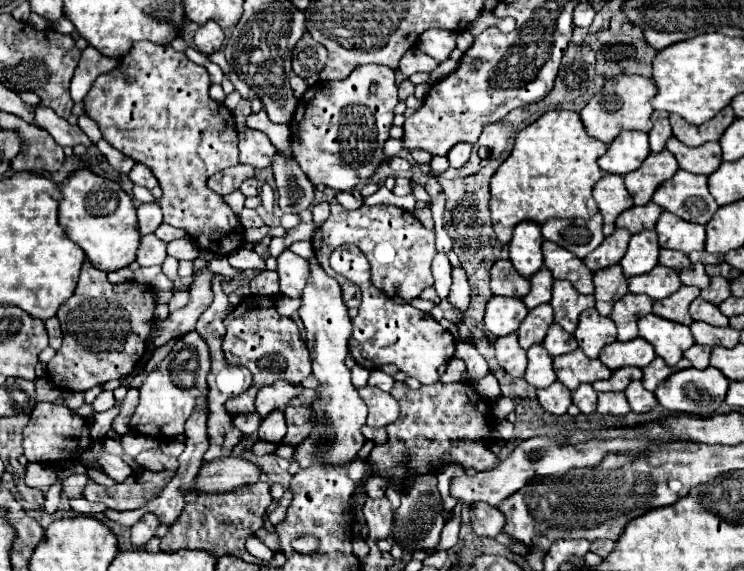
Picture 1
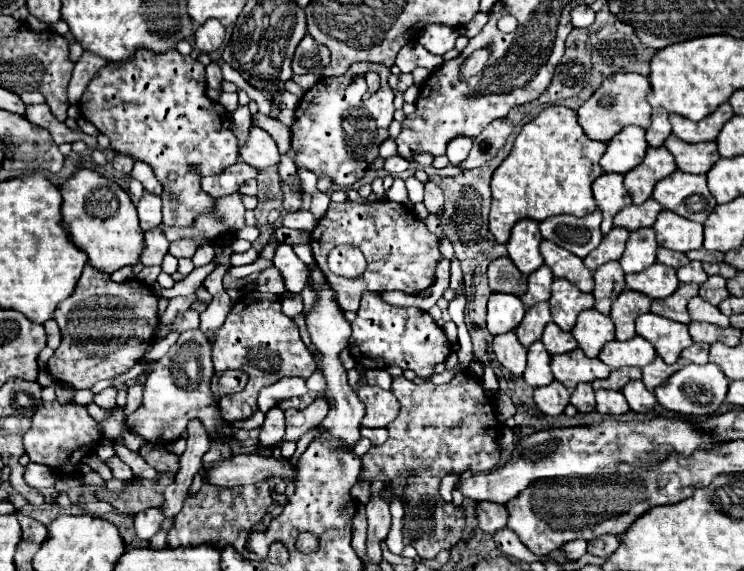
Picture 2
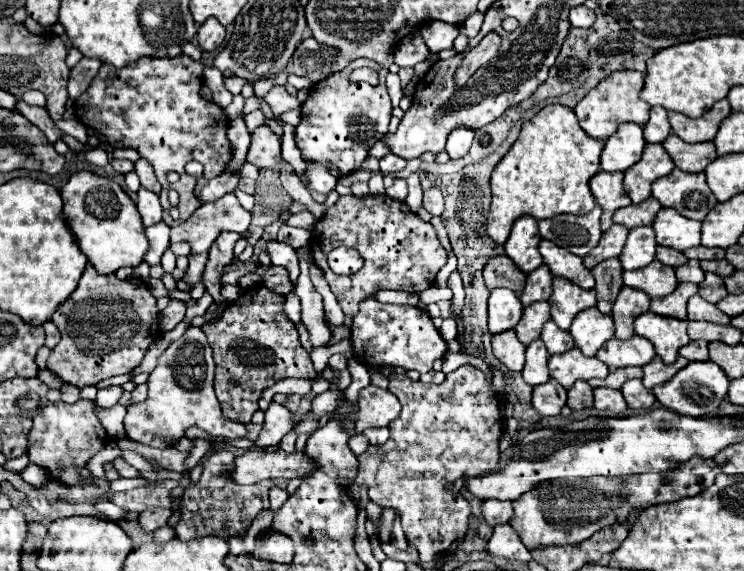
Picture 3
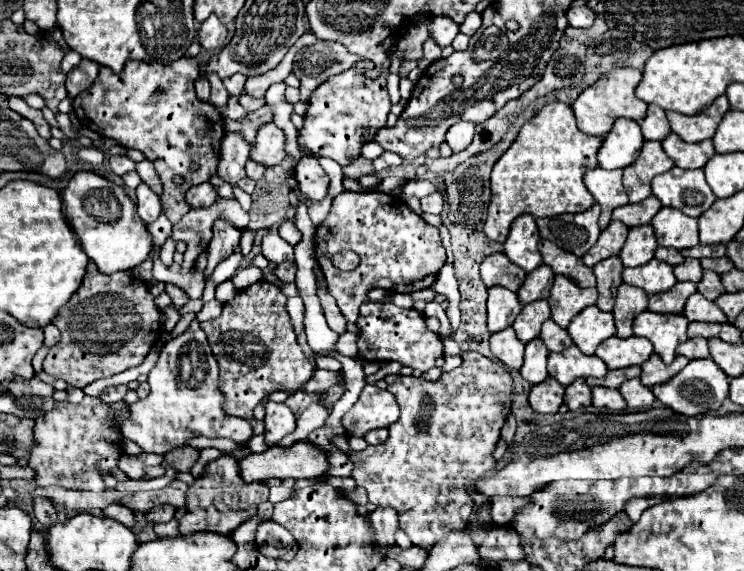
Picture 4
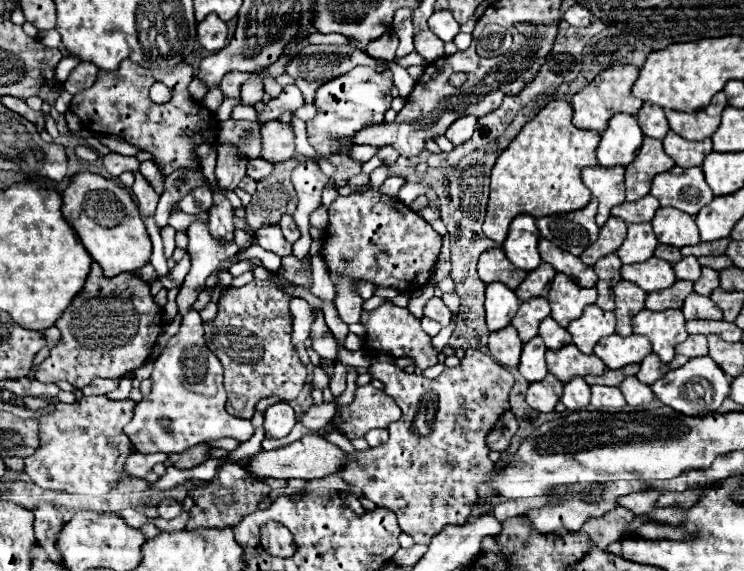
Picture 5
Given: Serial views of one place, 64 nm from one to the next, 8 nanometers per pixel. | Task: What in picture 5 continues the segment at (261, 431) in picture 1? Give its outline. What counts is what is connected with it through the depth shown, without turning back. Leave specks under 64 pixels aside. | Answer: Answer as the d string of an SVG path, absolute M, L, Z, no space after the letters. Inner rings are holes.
M278 402L268 406L264 412L266 438L284 438L296 424L296 414L288 402Z

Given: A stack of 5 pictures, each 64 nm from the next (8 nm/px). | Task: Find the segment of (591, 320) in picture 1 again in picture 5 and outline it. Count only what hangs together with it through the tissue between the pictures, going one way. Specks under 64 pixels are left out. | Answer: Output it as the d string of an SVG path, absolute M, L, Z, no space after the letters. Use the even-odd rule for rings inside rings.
M596 304L584 308L582 316L572 320L568 326L568 332L574 338L574 344L586 352L592 354L596 342L608 334L614 334L614 312L606 312L598 308Z

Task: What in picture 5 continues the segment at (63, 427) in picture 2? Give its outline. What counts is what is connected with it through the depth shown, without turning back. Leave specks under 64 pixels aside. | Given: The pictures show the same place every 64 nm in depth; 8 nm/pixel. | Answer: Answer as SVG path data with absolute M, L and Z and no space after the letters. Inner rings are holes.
M84 396L74 404L56 404L52 414L40 418L40 446L30 458L24 460L24 472L34 484L54 492L110 492L122 476L130 476L124 464L134 452L134 446L124 434L124 426L132 420L134 408L136 402L130 398L110 400L106 396Z

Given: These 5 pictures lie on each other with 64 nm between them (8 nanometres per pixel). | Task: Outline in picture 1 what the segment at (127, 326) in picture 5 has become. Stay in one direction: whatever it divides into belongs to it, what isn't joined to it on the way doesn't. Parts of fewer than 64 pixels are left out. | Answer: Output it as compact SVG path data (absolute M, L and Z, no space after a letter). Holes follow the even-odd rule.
M86 260L74 294L56 314L64 340L56 356L46 364L50 380L64 390L84 392L84 388L128 376L146 354L154 326L154 308L156 300L150 286L138 282L110 284L106 274Z

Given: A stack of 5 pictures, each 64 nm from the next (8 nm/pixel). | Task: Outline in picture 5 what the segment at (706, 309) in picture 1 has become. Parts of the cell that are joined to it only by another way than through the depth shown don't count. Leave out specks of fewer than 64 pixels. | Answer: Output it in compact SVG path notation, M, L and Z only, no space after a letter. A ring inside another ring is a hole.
M692 292L692 294L684 300L682 312L684 312L686 320L692 320L692 318L720 320L720 318L722 318L720 308L718 308L708 296L702 296L702 294L696 294L696 292Z

